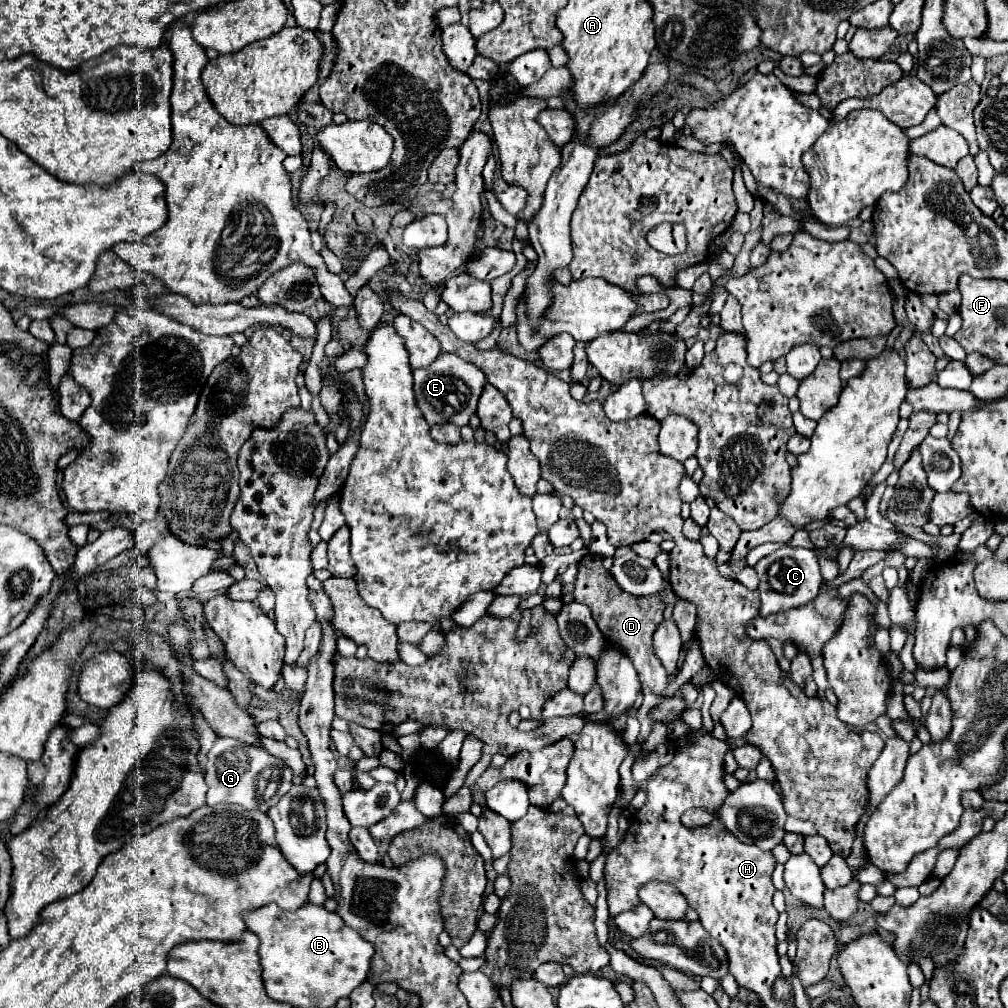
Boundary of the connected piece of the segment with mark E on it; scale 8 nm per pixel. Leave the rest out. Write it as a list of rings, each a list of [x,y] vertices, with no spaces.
[[[441,353],[439,359],[435,359],[429,367],[413,371],[413,381],[417,407],[425,415],[425,421],[429,425],[453,423],[457,427],[469,423],[471,415],[477,411],[477,401],[487,383],[485,375],[473,363],[463,361],[461,357],[451,353]]]

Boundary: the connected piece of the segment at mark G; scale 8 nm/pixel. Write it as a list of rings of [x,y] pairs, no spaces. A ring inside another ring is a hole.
[[[221,737],[213,743],[211,751],[207,753],[205,769],[207,769],[205,783],[209,785],[207,805],[239,803],[245,809],[259,809],[263,813],[291,789],[291,779],[293,779],[291,769],[281,759],[269,755],[263,747],[245,745],[239,743],[237,739],[227,739],[227,737]],[[263,775],[269,775],[267,787],[259,785]]]

